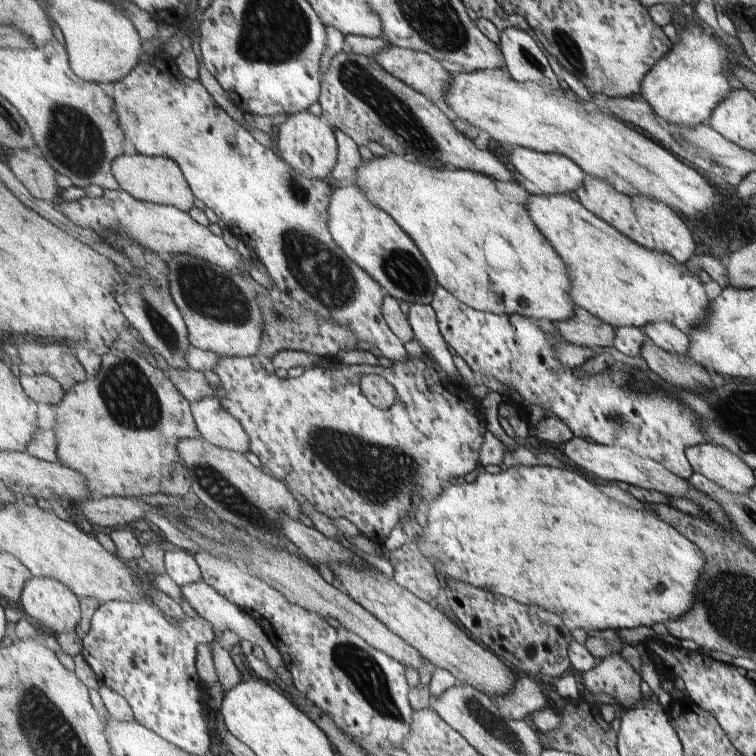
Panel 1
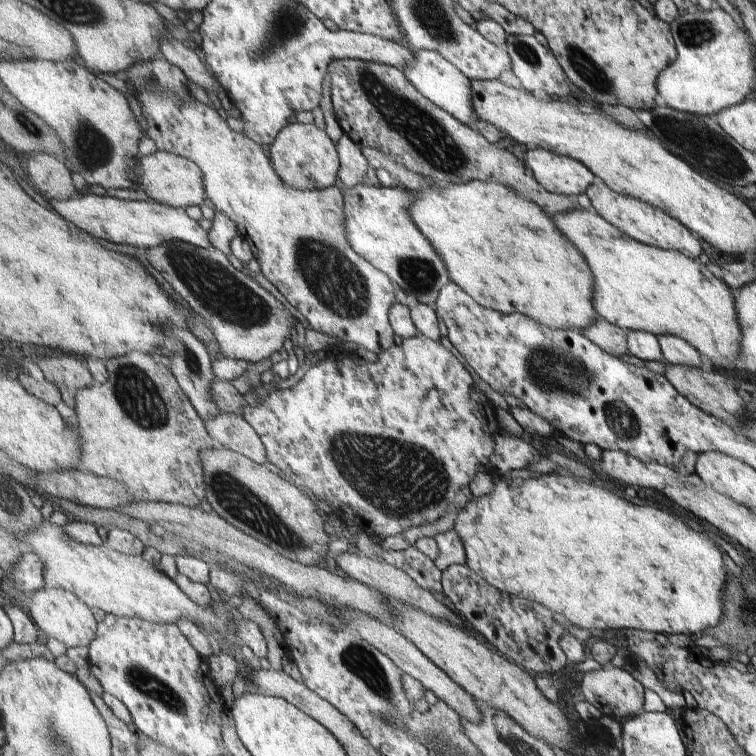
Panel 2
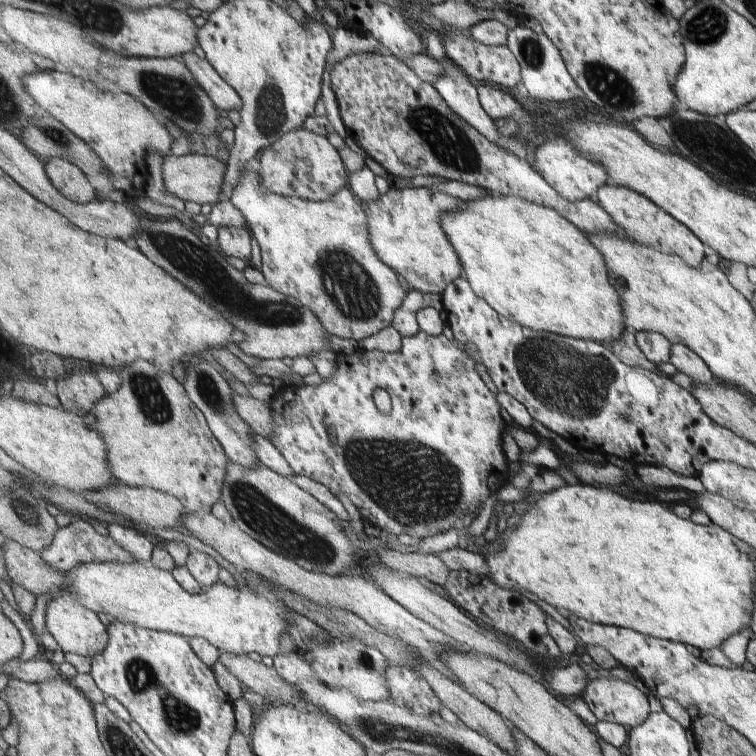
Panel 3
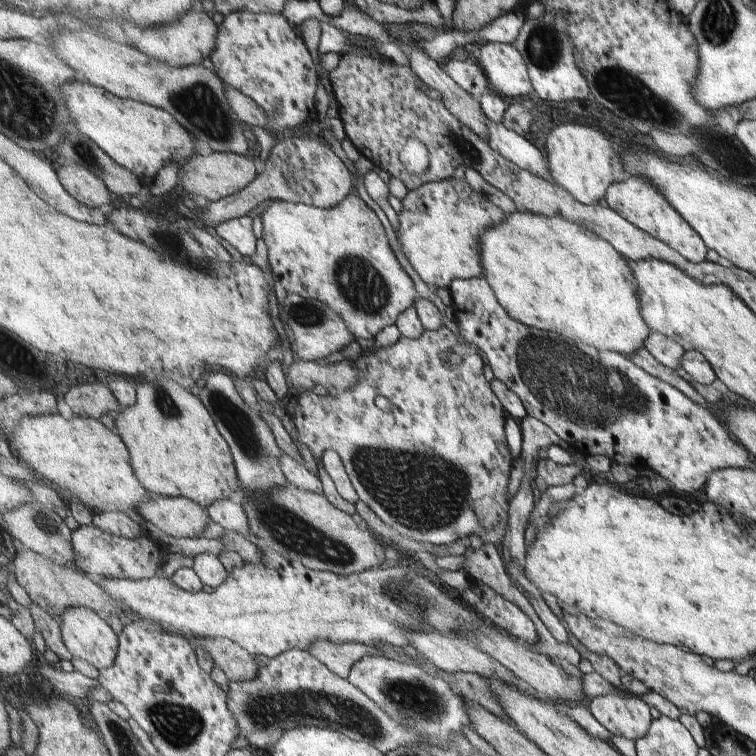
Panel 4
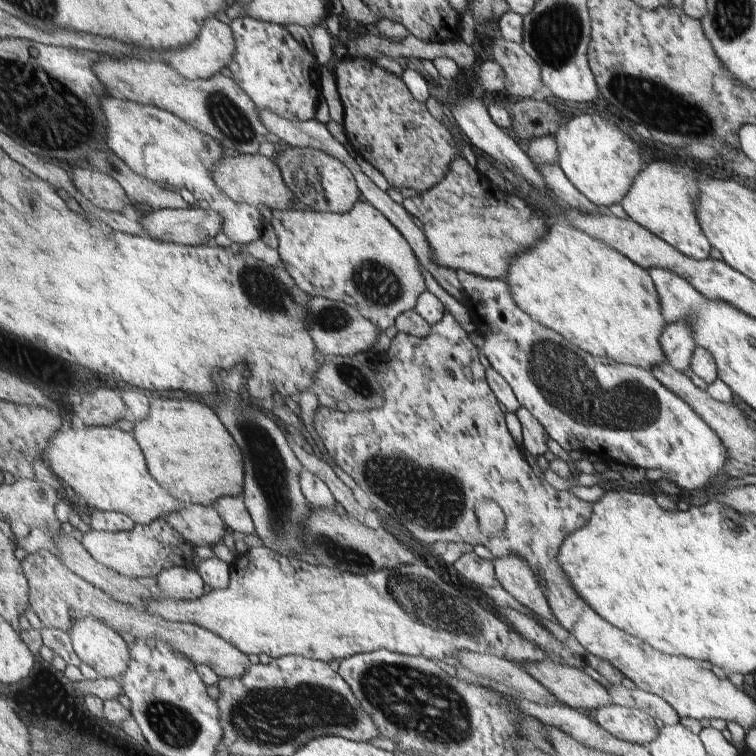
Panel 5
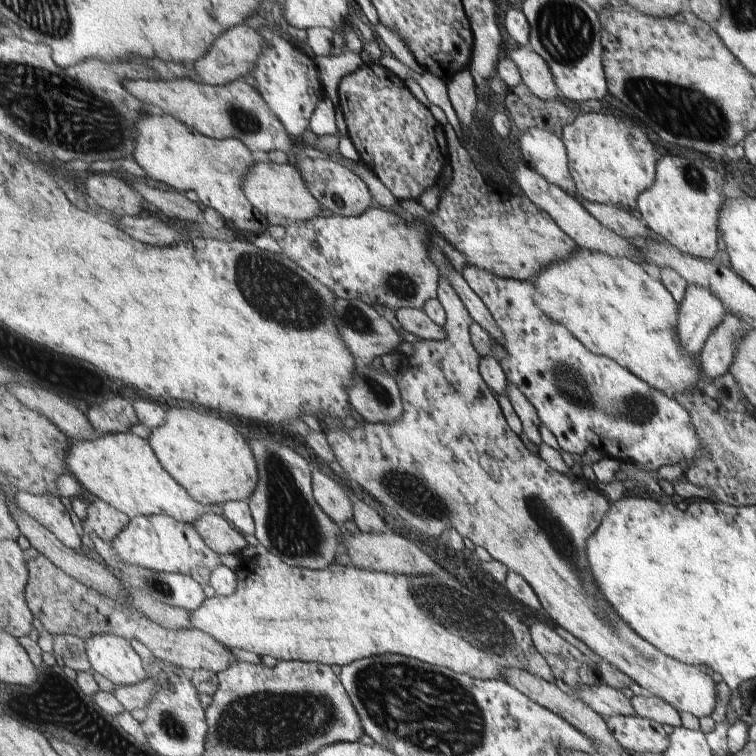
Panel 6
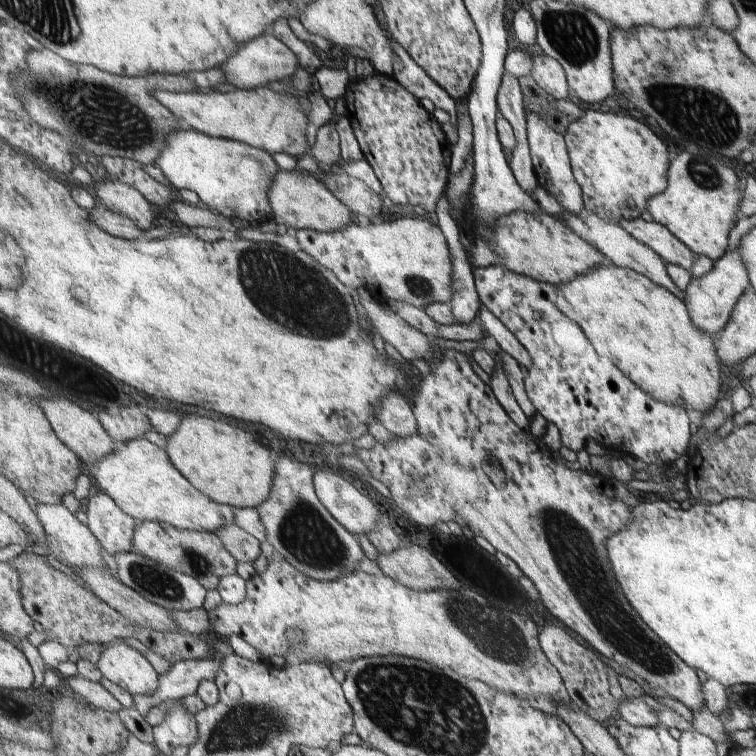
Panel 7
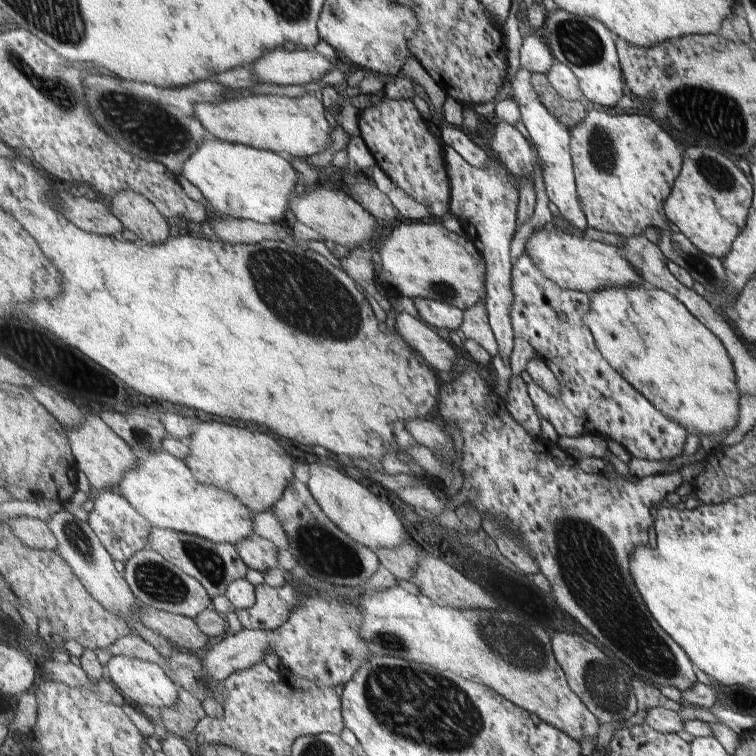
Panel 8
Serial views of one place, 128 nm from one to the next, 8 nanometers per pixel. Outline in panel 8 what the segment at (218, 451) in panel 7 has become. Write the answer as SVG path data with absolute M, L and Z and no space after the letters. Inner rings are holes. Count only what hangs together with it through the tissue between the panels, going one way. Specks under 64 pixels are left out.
M199 422L187 443L190 454L185 462L193 474L205 484L224 488L238 496L253 514L273 512L273 508L283 498L289 485L294 483L297 460L265 432L251 432L249 428L219 424L219 422Z

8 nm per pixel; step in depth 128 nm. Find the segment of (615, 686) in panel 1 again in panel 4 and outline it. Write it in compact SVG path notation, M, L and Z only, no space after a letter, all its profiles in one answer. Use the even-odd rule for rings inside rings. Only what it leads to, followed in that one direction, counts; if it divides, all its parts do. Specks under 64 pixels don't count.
M615 694L595 697L588 707L612 734L634 741L642 739L652 727L650 704L635 695Z

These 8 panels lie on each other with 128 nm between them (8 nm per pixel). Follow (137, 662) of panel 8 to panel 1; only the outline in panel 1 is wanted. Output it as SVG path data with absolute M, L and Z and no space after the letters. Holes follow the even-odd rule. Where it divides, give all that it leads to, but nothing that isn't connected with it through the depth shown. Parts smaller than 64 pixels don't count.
M35 577L24 586L21 606L24 613L32 616L52 630L55 635L75 632L81 622L81 602L66 584L49 577Z

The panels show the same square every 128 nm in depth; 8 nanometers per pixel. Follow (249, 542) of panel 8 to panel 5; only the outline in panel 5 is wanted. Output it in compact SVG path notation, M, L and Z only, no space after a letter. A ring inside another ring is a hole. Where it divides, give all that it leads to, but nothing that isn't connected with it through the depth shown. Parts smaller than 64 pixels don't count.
M185 505L180 511L165 518L196 546L209 546L214 549L218 542L225 538L225 533L230 532L216 506Z

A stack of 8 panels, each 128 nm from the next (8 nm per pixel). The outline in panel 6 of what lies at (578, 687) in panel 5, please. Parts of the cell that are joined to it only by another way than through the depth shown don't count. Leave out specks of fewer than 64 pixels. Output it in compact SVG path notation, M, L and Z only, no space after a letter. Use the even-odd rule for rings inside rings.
M607 684L595 685L592 687L583 686L578 693L585 704L596 710L605 718L617 716L634 717L637 715L633 698L627 698L621 689L610 687Z

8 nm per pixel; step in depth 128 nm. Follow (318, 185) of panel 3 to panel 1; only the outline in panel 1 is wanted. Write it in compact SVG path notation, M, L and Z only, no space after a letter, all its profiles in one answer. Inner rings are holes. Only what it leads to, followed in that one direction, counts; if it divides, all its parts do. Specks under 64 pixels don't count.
M301 111L287 117L285 122L275 129L277 140L275 140L275 148L280 151L280 156L290 165L297 173L301 173L304 177L311 180L325 180L329 174L332 174L338 161L338 140L336 131L332 130L331 124L322 116L313 116L311 112Z

